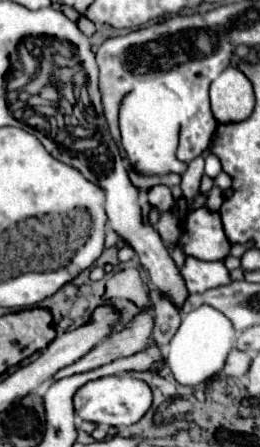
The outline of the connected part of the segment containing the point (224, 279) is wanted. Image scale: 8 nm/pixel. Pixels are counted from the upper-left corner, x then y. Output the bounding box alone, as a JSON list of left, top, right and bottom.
[179,257,231,293]

